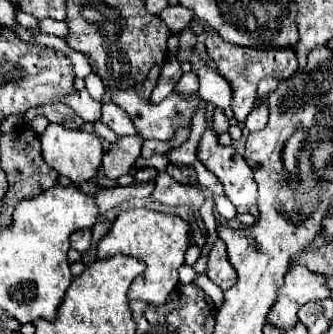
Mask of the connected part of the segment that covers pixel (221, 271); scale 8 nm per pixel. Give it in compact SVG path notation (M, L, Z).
M215 239L211 251L209 251L209 261L207 261L207 277L219 285L223 291L233 287L237 281L237 273L231 271L231 263L225 251L225 243L221 239Z

